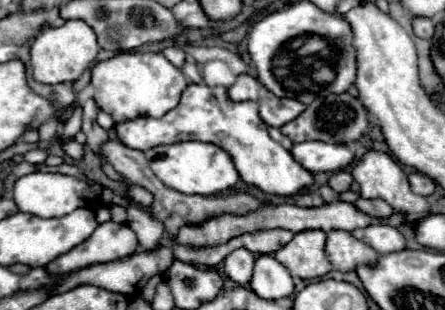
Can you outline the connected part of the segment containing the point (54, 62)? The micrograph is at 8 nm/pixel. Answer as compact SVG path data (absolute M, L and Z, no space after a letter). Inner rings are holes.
M68 20L58 28L42 28L36 40L32 42L32 66L34 80L44 84L60 84L60 82L76 82L80 74L94 62L100 46L96 42L94 30L86 26L82 20Z

